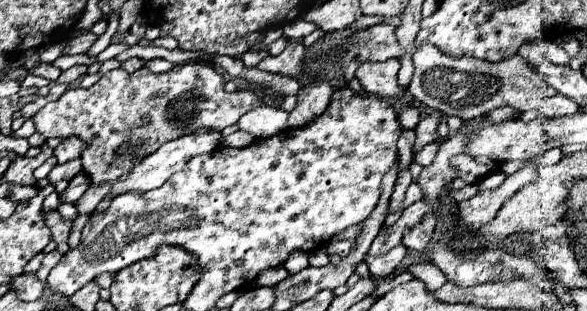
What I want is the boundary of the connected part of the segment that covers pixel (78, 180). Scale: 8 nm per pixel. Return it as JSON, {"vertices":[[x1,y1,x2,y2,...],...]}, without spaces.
{"vertices":[[75,175,71,181,69,181,69,185,67,185,67,189,59,195,59,199,61,199,61,203,75,203,85,191,87,191,87,187,89,187,89,183,85,183,85,175]]}

